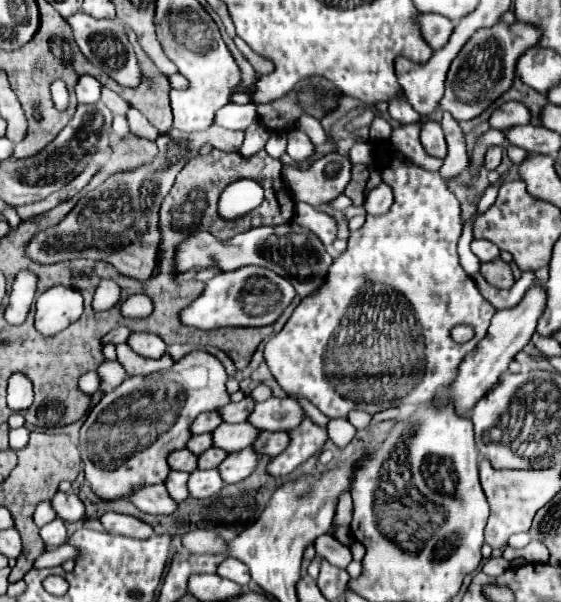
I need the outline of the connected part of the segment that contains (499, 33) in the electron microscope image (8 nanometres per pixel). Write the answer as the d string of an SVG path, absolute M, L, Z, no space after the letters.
M497 22L491 28L477 30L469 42L461 48L457 58L453 60L447 82L445 82L445 96L439 102L441 110L447 110L457 120L471 120L479 116L483 110L491 106L503 92L509 90L515 78L515 62L517 58L531 46L539 44L541 32L537 26L529 26L527 22L505 24Z

